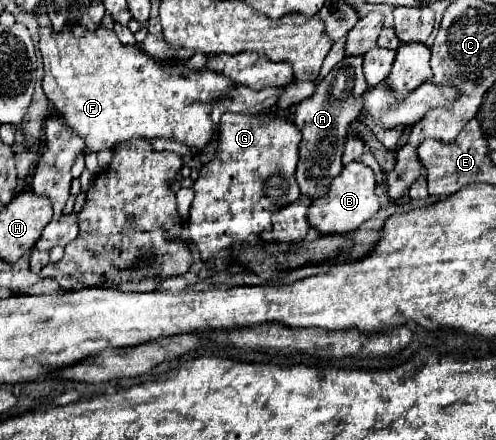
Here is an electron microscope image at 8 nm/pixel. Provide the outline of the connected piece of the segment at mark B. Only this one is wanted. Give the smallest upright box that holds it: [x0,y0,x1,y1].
[307,163,379,233]

